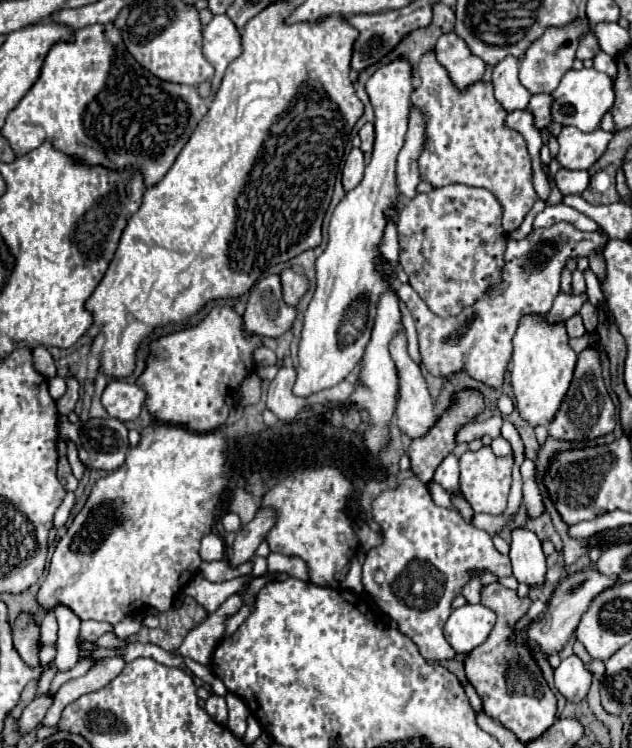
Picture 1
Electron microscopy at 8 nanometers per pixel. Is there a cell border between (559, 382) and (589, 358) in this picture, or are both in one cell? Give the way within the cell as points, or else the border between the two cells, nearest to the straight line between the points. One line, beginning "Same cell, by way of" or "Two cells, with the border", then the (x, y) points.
Two cells, with the border (548, 425), (551, 423), (553, 416), (556, 416), (557, 410), (560, 408), (561, 402), (564, 400), (565, 394), (571, 385), (578, 353)

